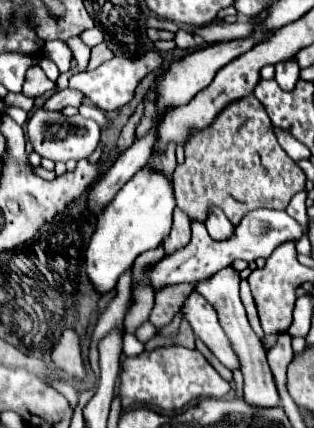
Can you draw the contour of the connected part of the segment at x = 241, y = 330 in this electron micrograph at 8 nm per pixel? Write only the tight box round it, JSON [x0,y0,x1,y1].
[195,268,279,408]

